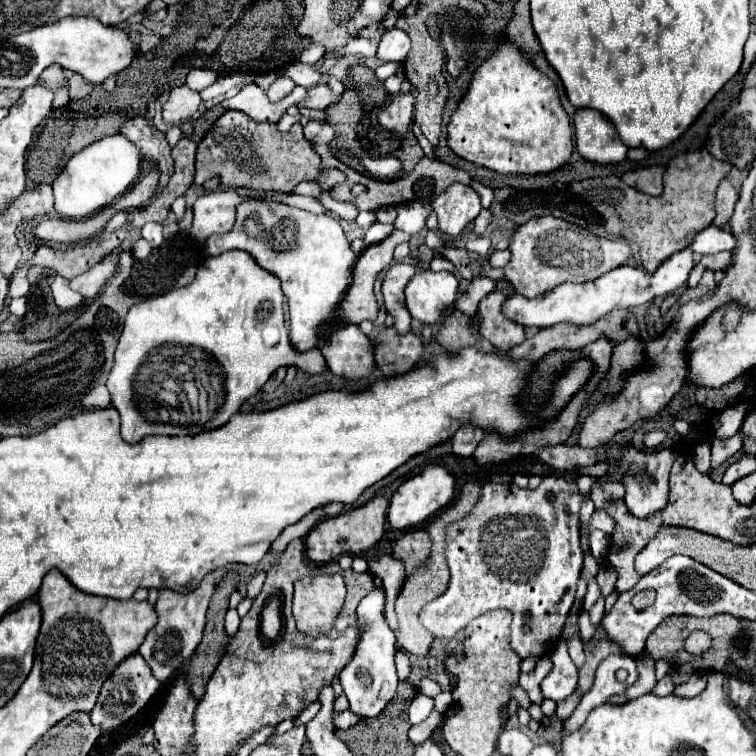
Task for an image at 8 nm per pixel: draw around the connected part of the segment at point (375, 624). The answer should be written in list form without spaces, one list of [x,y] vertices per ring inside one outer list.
[[[375,590],[361,600],[357,608],[359,622],[363,624],[363,636],[357,644],[357,652],[353,660],[341,672],[341,686],[345,696],[349,698],[351,712],[361,716],[377,716],[387,702],[395,696],[397,690],[397,672],[395,672],[395,652],[397,642],[393,632],[385,620],[385,594],[383,590]]]

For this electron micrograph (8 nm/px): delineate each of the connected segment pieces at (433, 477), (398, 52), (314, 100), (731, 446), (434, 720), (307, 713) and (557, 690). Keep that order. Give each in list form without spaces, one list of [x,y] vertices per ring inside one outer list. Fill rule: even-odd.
[[[429,465],[417,476],[403,482],[397,492],[391,498],[389,506],[389,524],[395,530],[405,530],[413,528],[421,522],[425,522],[429,516],[445,508],[455,496],[455,479],[447,470],[439,465]]]
[[[391,28],[391,30],[385,30],[381,38],[377,58],[381,62],[403,62],[409,54],[409,48],[411,48],[409,34],[399,28]]]
[[[319,82],[313,90],[309,90],[307,100],[301,106],[307,108],[317,108],[317,110],[327,110],[331,104],[337,104],[341,100],[341,96],[333,94],[331,88],[325,82]]]
[[[735,434],[729,440],[713,440],[711,442],[711,468],[709,468],[709,472],[715,470],[727,458],[731,458],[735,452],[739,452],[741,446],[743,446],[741,434]]]
[[[433,710],[431,716],[429,716],[425,722],[421,722],[421,724],[417,724],[417,726],[411,726],[411,730],[409,730],[409,742],[411,742],[413,746],[417,746],[419,742],[427,740],[441,722],[443,722],[443,716],[441,716],[437,710]]]
[[[313,702],[313,704],[309,704],[309,706],[295,718],[293,724],[295,724],[295,726],[299,726],[299,724],[307,724],[317,712],[319,712],[319,702]]]
[[[561,640],[561,644],[557,644],[555,648],[557,648],[557,660],[553,662],[551,672],[543,678],[541,690],[543,690],[545,698],[559,702],[559,700],[563,700],[575,692],[575,688],[577,688],[577,666],[573,664],[573,660],[567,654],[565,640]]]

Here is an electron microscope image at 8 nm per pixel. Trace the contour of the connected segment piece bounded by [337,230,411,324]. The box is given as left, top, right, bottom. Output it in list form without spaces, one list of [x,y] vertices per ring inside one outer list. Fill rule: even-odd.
[[[393,230],[393,234],[389,238],[385,238],[385,242],[379,242],[379,244],[373,244],[369,248],[365,248],[365,252],[359,256],[355,268],[353,268],[353,284],[349,286],[343,302],[339,304],[339,310],[337,310],[337,316],[339,320],[347,322],[347,324],[361,324],[363,320],[375,320],[377,318],[377,312],[379,312],[379,306],[377,306],[377,300],[375,300],[375,294],[373,294],[373,284],[379,276],[379,272],[383,272],[385,268],[391,266],[393,262],[393,248],[401,242],[409,242],[409,234],[403,232],[403,230]]]

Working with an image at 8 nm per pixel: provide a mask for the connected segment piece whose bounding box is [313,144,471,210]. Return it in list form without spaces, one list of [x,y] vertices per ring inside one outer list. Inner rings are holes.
[[[313,144],[313,150],[321,156],[325,168],[339,168],[341,172],[347,174],[347,182],[341,184],[341,186],[337,186],[337,188],[331,192],[333,198],[337,198],[337,200],[349,200],[351,188],[353,188],[355,184],[363,184],[363,186],[365,186],[365,192],[355,198],[355,204],[359,206],[359,210],[377,210],[377,208],[383,208],[383,206],[397,206],[397,204],[409,202],[409,200],[417,200],[417,198],[423,200],[423,202],[433,202],[433,198],[437,198],[447,186],[451,186],[451,184],[455,184],[455,182],[461,182],[461,184],[467,184],[467,186],[471,184],[471,178],[469,178],[467,172],[457,170],[457,168],[453,168],[453,166],[449,166],[449,164],[439,162],[439,160],[431,160],[431,158],[427,158],[427,156],[423,156],[423,158],[419,160],[419,164],[411,170],[411,174],[405,174],[405,176],[401,176],[401,178],[397,178],[397,180],[393,180],[393,182],[391,182],[391,180],[389,180],[389,182],[381,182],[381,180],[367,178],[367,176],[363,176],[363,174],[359,174],[359,172],[347,168],[345,164],[341,164],[335,156],[331,156],[331,152],[329,152],[329,148],[327,148],[325,144]]]

